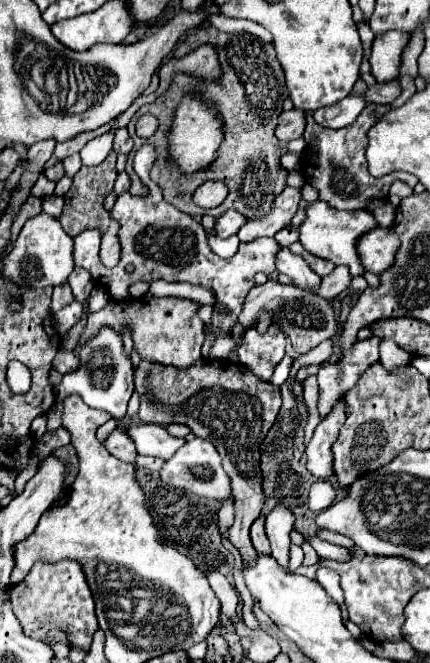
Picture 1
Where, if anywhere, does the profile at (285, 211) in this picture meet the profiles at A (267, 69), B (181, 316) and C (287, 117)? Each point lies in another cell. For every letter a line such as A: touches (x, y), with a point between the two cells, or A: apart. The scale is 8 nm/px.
A: touches (270, 208)
B: apart
C: apart

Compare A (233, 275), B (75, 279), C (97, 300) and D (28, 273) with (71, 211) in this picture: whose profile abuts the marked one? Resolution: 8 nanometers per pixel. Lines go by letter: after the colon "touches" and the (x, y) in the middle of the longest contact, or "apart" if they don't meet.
A: touches (101, 241)
B: apart
C: apart
D: touches (64, 229)

